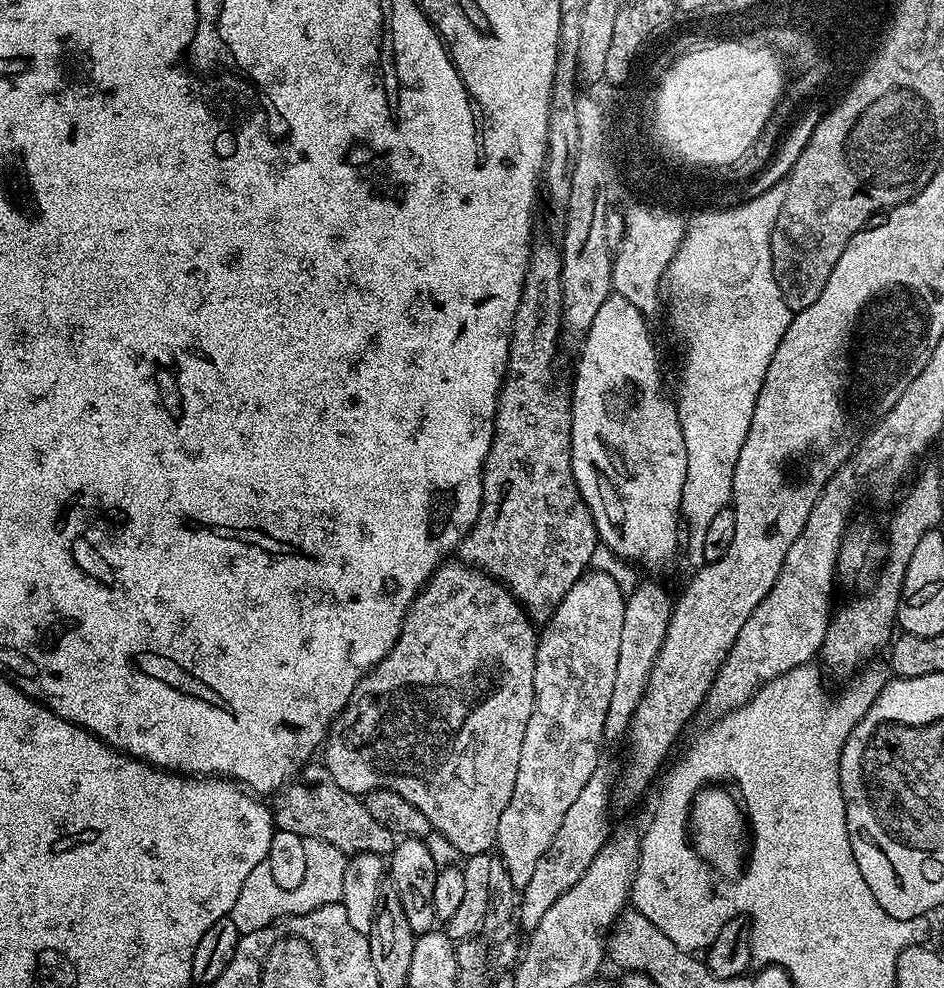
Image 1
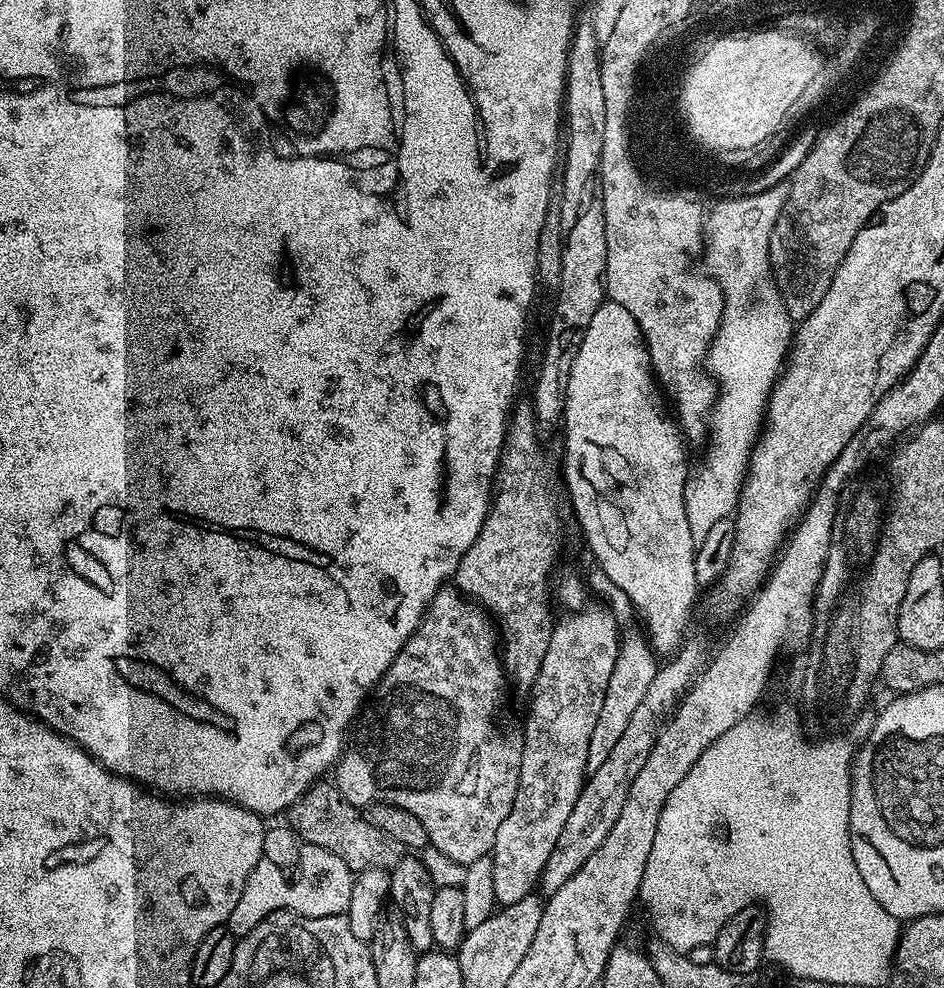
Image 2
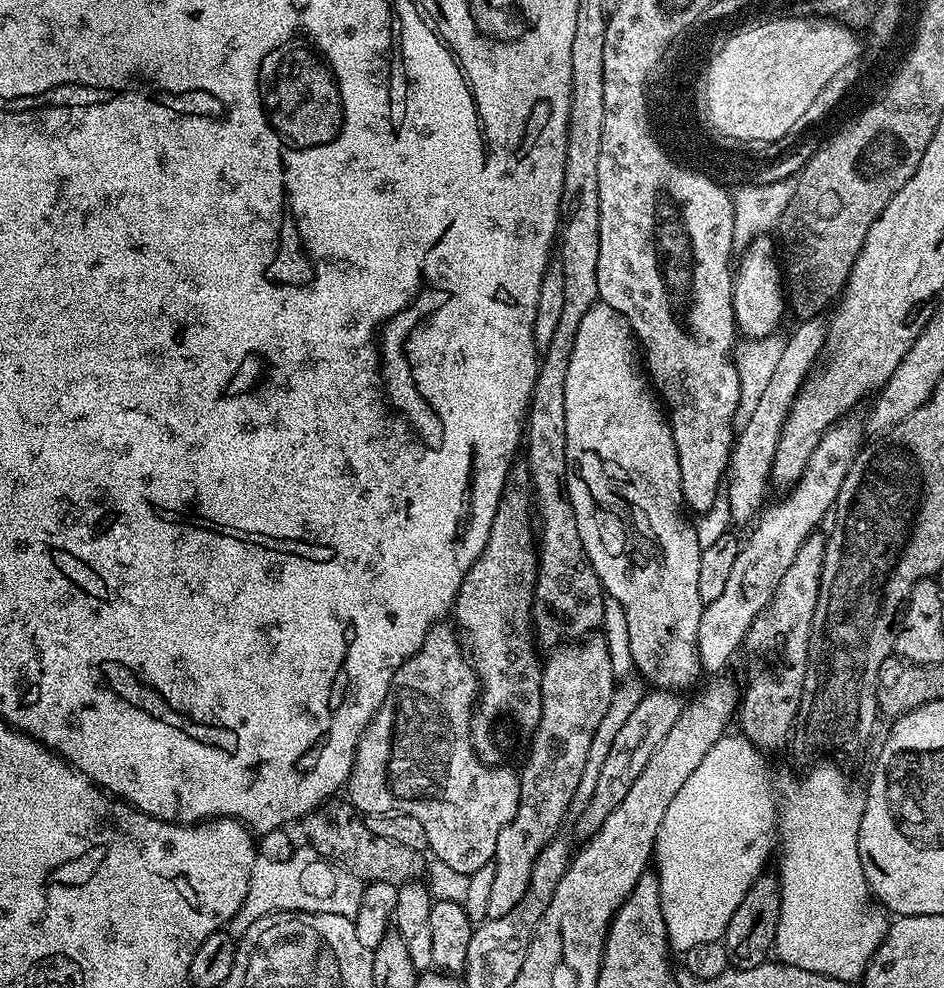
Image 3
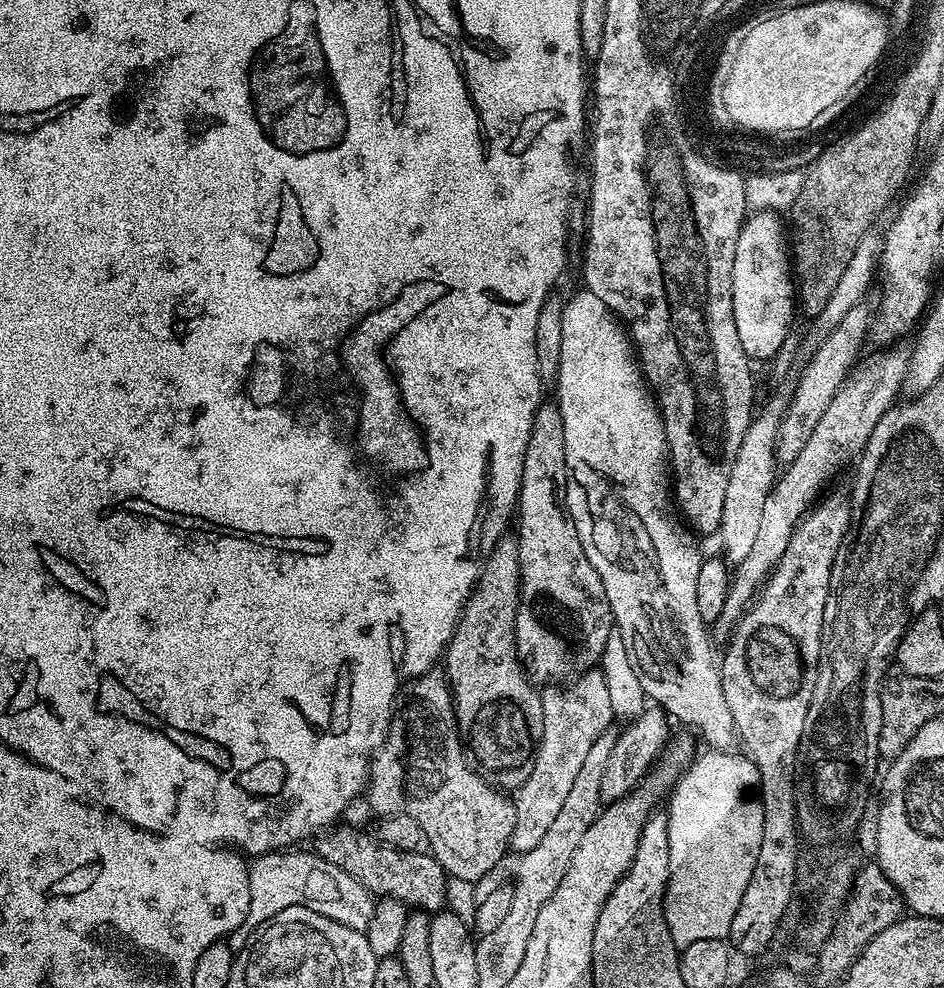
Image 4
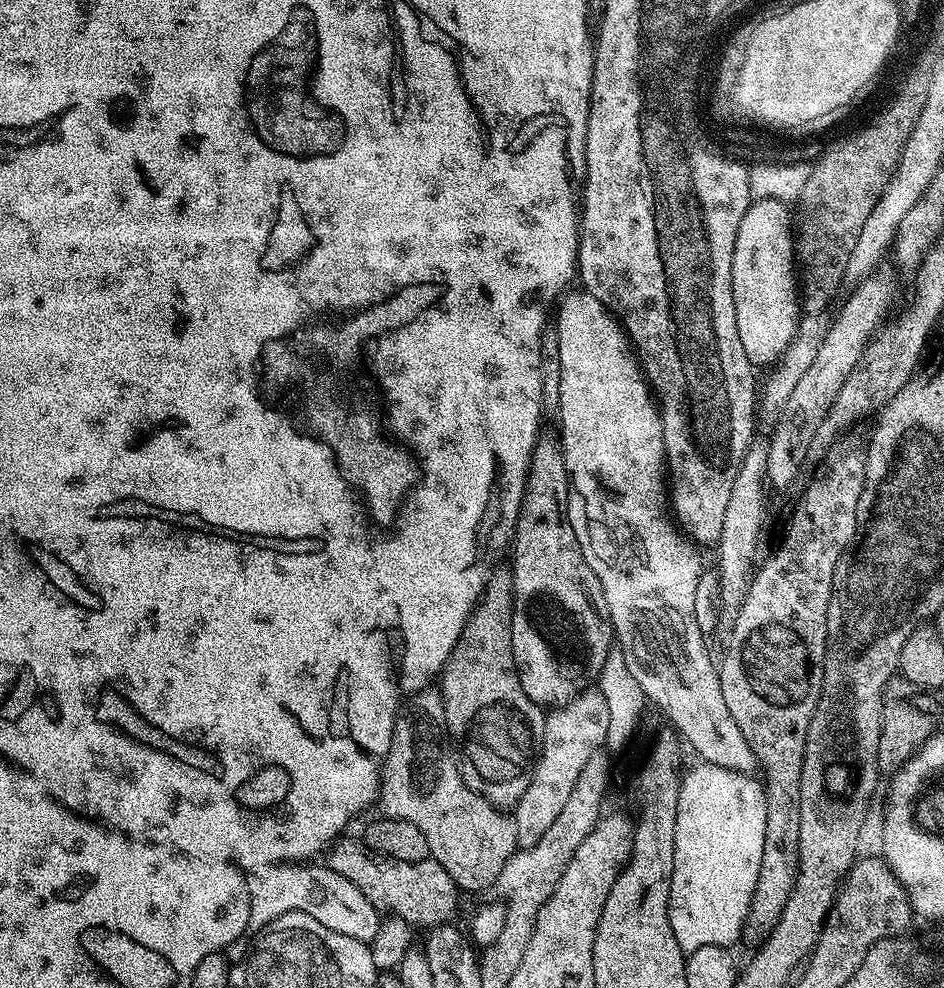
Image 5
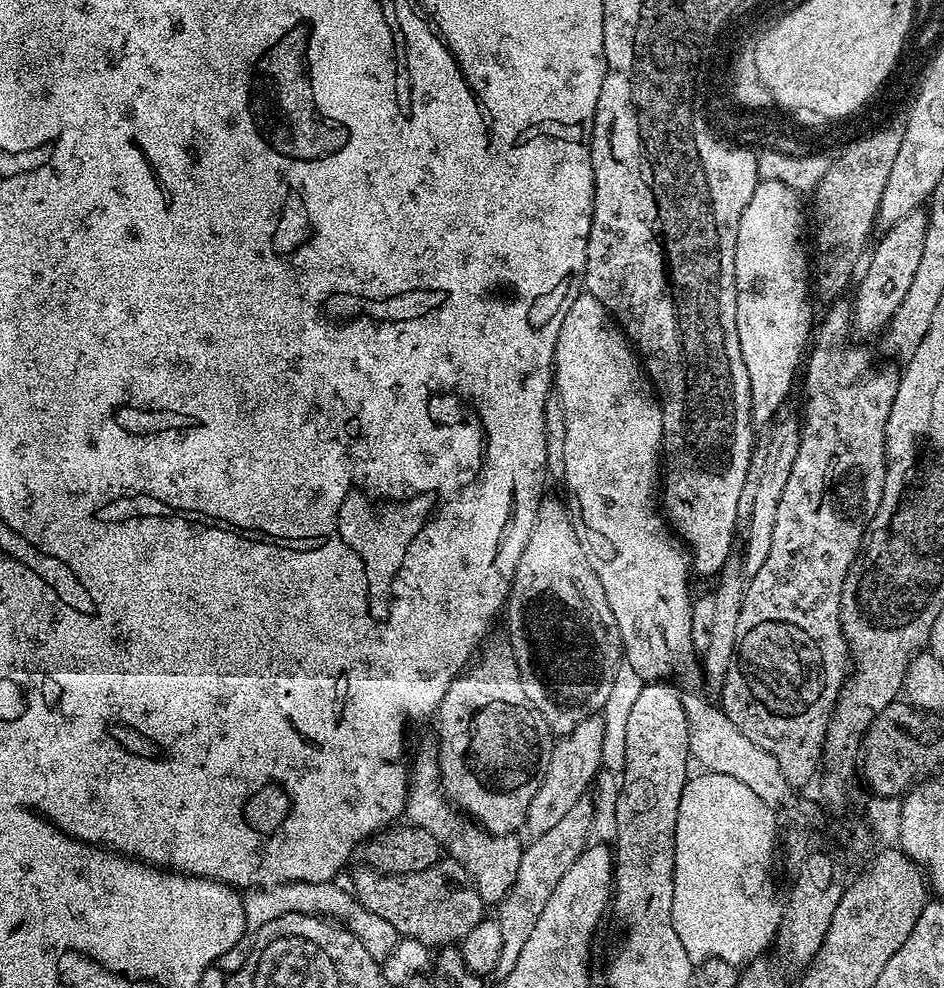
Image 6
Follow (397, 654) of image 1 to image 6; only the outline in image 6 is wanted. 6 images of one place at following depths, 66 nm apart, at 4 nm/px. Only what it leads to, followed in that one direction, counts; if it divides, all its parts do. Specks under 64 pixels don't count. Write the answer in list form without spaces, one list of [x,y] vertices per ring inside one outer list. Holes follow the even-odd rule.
[[[424,736],[421,738],[420,745],[417,746],[416,753],[414,753],[412,756],[412,768],[410,764],[410,771],[407,773],[407,775],[408,775],[408,801],[406,801],[404,804],[404,811],[406,813],[407,819],[411,821],[411,823],[415,824],[417,828],[425,828],[425,830],[427,830],[428,833],[431,834],[432,837],[435,838],[435,840],[446,849],[447,855],[449,852],[449,854],[452,855],[453,858],[457,860],[457,862],[455,861],[455,863],[459,865],[459,867],[462,869],[462,872],[463,872],[462,867],[464,867],[465,873],[463,872],[463,875],[465,877],[472,876],[472,877],[468,877],[470,878],[472,889],[476,891],[476,893],[478,894],[478,898],[482,898],[482,902],[485,904],[485,906],[499,905],[500,901],[503,900],[505,894],[508,893],[508,891],[510,890],[510,886],[514,886],[514,878],[518,878],[518,866],[522,862],[522,854],[524,853],[525,850],[525,845],[523,843],[520,844],[519,839],[521,837],[516,834],[513,834],[511,836],[493,836],[492,833],[484,831],[484,829],[481,828],[479,824],[473,822],[471,819],[463,818],[461,816],[461,813],[457,811],[455,807],[453,807],[448,797],[444,795],[444,789],[441,788],[440,786],[440,754],[438,751],[437,741],[433,739],[433,737],[432,740],[428,736]]]

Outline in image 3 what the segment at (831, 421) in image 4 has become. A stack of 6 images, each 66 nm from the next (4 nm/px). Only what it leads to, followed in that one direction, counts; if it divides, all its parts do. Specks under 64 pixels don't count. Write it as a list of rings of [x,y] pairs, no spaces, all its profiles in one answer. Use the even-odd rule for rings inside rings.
[[[849,414],[839,420],[820,439],[818,446],[814,448],[814,454],[810,454],[810,462],[800,481],[787,489],[786,494],[781,495],[784,497],[755,521],[751,529],[752,537],[743,541],[738,558],[734,558],[730,579],[727,580],[721,597],[705,604],[702,610],[702,618],[698,622],[701,665],[708,666],[712,660],[712,652],[716,652],[716,664],[724,668],[731,662],[732,655],[741,651],[750,626],[772,600],[786,570],[790,570],[802,542],[806,542],[806,538],[821,527],[824,515],[833,511],[838,490],[842,490],[842,482],[865,440],[866,424],[863,419],[859,420],[856,414]]]

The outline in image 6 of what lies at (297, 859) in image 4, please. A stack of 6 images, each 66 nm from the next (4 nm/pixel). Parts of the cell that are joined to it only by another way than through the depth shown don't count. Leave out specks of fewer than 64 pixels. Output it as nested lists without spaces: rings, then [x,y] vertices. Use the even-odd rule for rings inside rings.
[[[294,882],[293,884],[275,884],[272,888],[254,888],[244,896],[244,913],[249,929],[259,930],[266,922],[274,922],[274,918],[282,918],[286,914],[301,912],[307,916],[322,916],[325,918],[340,918],[345,916],[346,927],[352,931],[370,950],[370,954],[377,958],[383,958],[394,950],[398,934],[386,918],[378,918],[378,914],[370,914],[360,901],[347,887],[339,888],[339,883],[329,882],[319,884],[318,882]]]

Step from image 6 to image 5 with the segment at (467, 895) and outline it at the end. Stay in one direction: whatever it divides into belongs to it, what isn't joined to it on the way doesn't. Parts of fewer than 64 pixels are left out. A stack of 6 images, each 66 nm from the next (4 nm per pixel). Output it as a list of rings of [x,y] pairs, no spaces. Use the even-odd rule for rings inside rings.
[[[344,838],[331,849],[326,864],[338,874],[342,874],[346,882],[354,882],[354,886],[358,886],[358,890],[366,894],[366,902],[373,904],[377,912],[404,920],[412,925],[413,929],[431,930],[457,919],[456,907],[460,904],[462,893],[452,875],[434,859],[418,862],[377,859],[363,843],[356,841],[355,844],[354,841]]]

